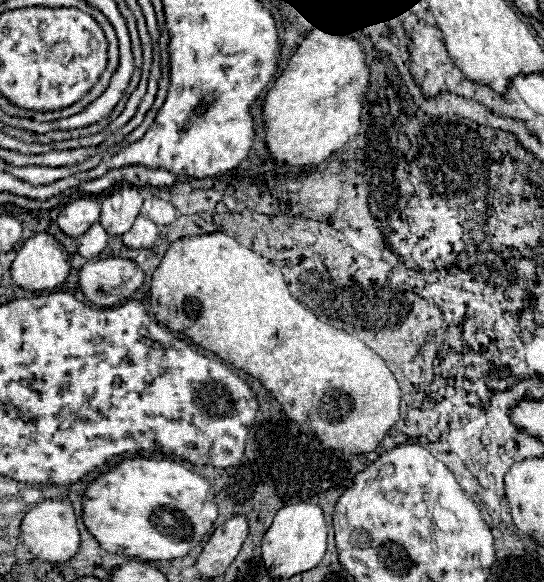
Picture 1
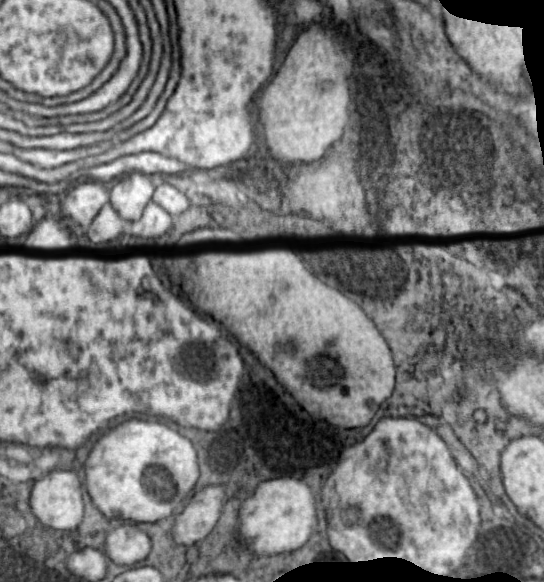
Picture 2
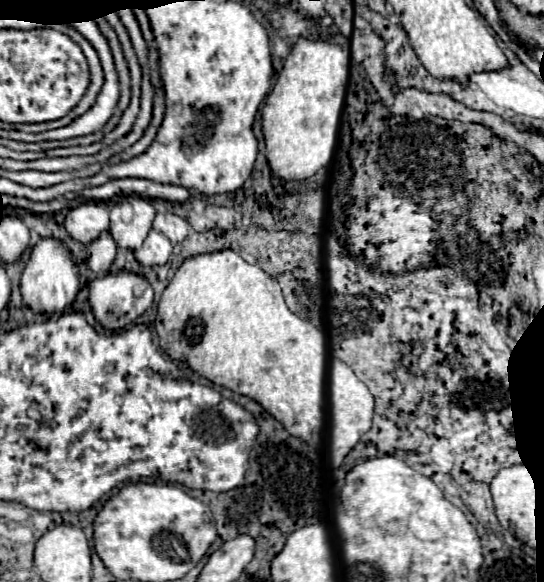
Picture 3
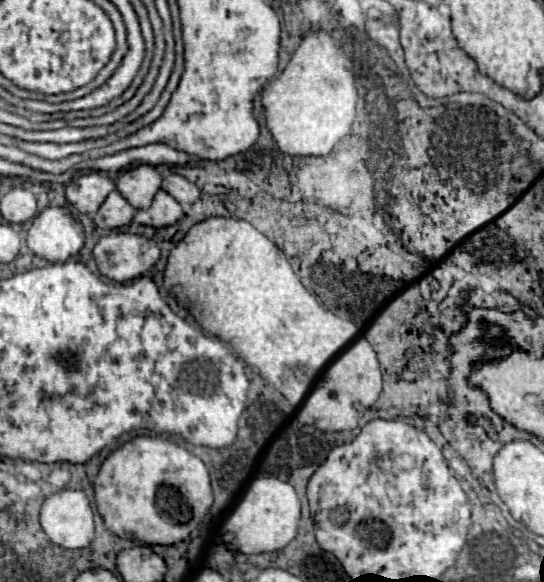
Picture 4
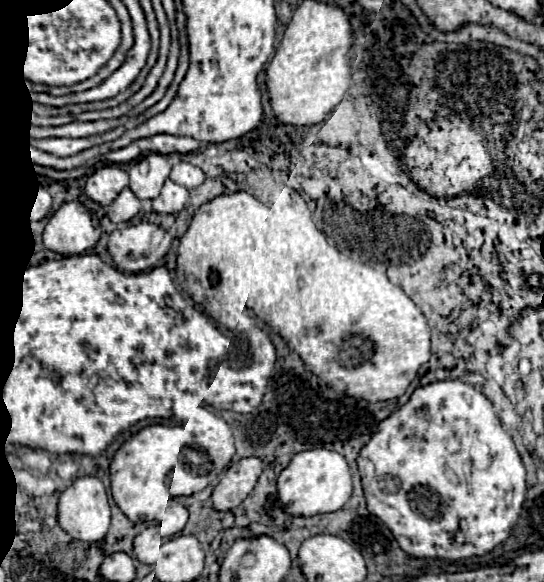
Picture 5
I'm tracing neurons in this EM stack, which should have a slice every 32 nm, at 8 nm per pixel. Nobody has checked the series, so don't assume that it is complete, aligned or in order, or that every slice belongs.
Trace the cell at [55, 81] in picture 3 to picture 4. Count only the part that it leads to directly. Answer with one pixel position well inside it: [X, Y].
[46, 41]

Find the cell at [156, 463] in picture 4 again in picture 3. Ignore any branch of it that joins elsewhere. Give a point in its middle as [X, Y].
[152, 533]

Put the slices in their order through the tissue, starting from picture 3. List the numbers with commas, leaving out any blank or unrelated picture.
3, 1, 5, 2, 4

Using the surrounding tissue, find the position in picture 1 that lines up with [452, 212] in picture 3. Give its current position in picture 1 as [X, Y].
[472, 220]

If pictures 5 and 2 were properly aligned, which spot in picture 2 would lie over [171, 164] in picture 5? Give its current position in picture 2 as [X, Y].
[155, 185]

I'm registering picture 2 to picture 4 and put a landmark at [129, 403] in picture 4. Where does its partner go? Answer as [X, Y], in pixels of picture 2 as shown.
[122, 387]

